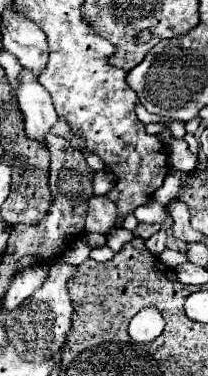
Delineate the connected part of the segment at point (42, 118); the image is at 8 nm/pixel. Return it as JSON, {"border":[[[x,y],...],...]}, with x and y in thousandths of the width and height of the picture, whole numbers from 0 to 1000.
{"border":[[[101,184],[82,269],[101,295],[120,295],[120,354],[149,370],[207,380],[216,354],[236,354],[236,343],[274,327],[284,311],[255,285],[245,253],[139,184]]]}

